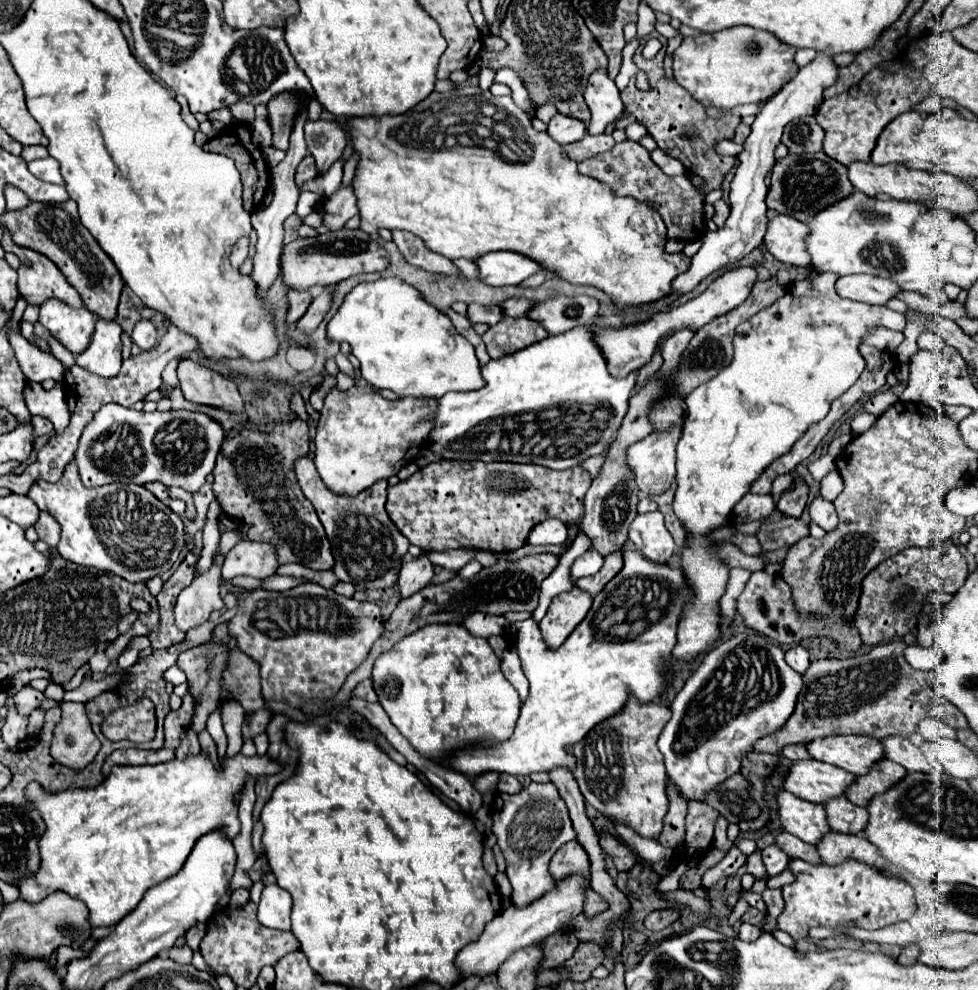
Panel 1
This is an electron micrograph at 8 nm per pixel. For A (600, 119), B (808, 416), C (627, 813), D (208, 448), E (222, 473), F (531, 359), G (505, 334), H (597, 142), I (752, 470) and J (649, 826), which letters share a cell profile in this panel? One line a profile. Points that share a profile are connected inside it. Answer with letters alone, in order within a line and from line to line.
A
B I
C J
D
E
F
G
H

